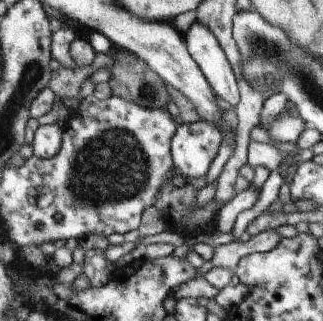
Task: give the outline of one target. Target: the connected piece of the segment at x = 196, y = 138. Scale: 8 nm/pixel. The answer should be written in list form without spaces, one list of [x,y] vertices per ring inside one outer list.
[[[182,123],[173,137],[175,171],[188,178],[203,178],[223,145],[224,134],[213,123]]]

